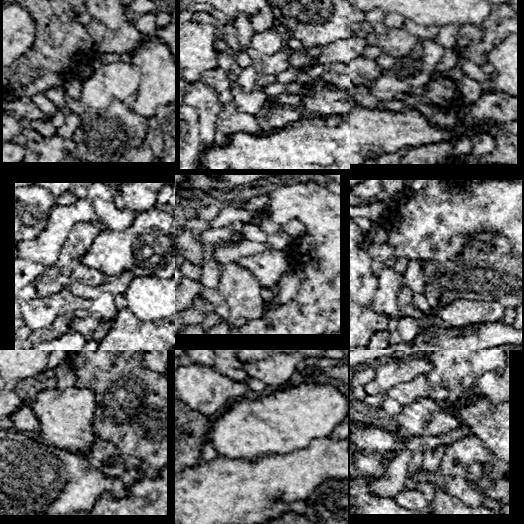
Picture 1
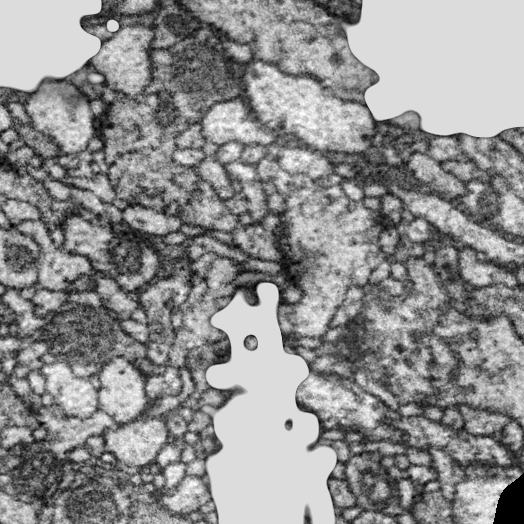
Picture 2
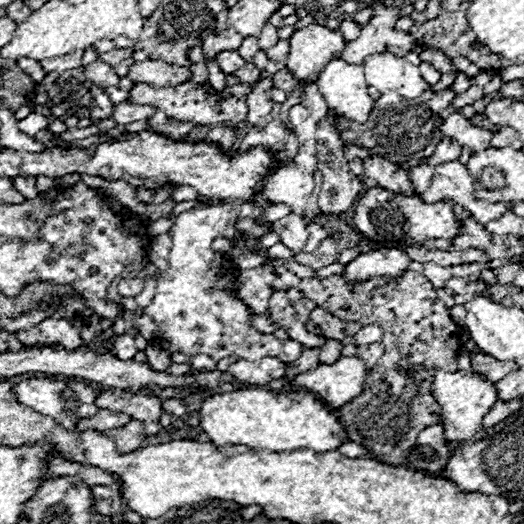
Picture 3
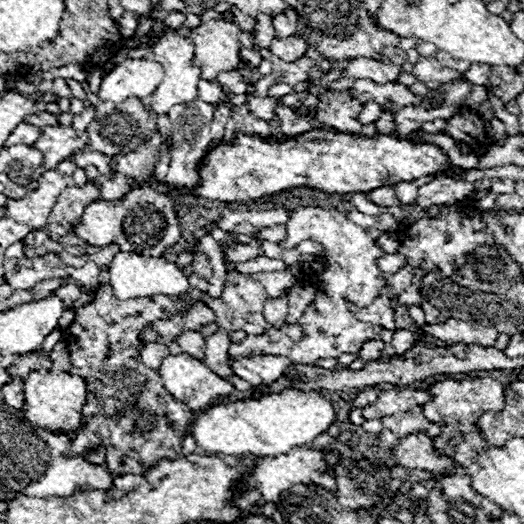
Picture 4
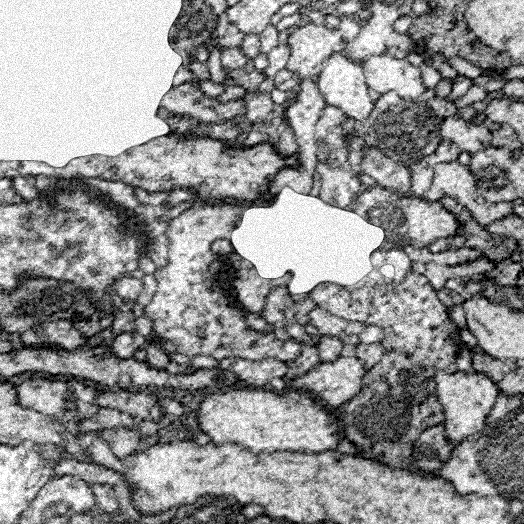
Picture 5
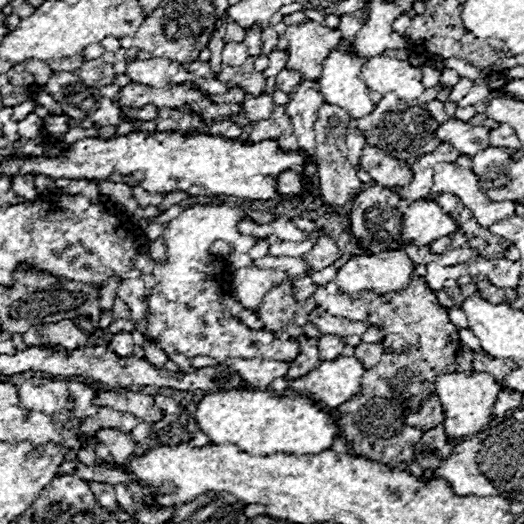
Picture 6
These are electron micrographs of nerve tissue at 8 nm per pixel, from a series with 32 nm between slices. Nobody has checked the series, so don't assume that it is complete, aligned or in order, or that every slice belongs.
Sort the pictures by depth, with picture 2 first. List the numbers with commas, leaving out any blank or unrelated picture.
2, 3, 5, 6, 1, 4

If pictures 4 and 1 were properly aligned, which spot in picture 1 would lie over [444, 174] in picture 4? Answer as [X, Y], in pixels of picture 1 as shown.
[424, 141]

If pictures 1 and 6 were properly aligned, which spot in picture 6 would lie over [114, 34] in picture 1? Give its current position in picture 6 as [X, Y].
[382, 30]

